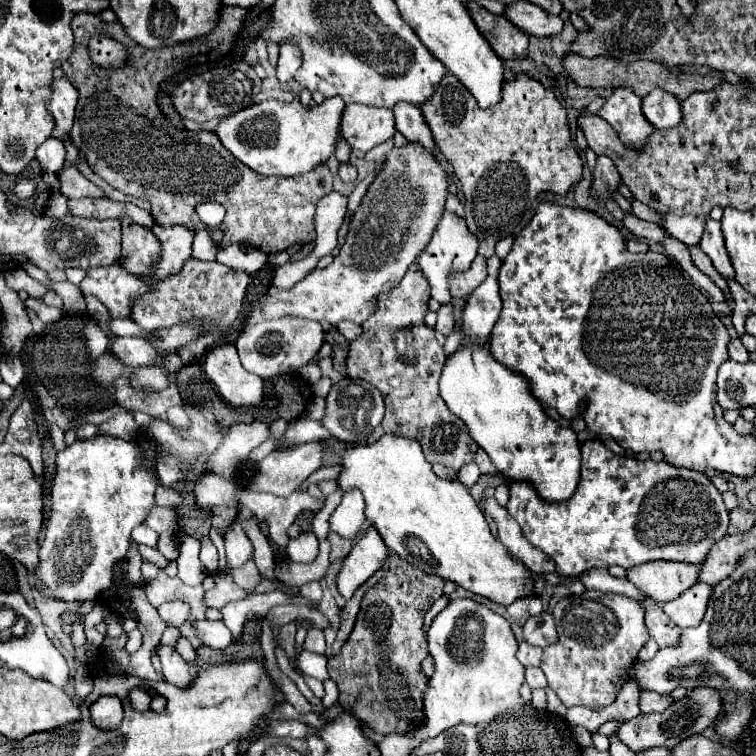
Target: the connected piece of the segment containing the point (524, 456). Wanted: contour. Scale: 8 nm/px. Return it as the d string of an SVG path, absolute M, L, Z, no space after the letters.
M472 345L456 351L444 365L440 395L448 409L470 429L496 471L508 481L526 481L548 503L566 501L580 481L580 441L574 429L560 427L528 391L528 385L492 359L490 345Z

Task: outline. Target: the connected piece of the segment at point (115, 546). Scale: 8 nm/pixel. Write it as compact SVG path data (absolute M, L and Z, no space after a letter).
M98 435L58 451L54 483L50 491L50 515L44 525L40 541L40 563L34 571L34 587L48 599L64 603L98 601L98 593L112 585L112 567L124 559L130 547L130 531L144 521L154 505L154 491L158 485L156 473L142 467L140 449L124 439Z

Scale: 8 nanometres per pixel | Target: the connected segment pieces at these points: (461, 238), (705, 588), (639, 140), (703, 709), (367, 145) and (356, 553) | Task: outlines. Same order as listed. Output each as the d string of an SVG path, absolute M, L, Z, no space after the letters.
M442 211L442 217L434 229L432 241L428 243L428 247L422 251L422 255L418 257L418 265L422 269L422 273L426 275L426 279L430 281L432 287L432 299L436 299L440 305L442 303L450 303L452 295L450 295L450 287L448 287L448 277L452 273L460 273L460 271L468 271L470 263L474 261L478 251L478 241L476 237L468 231L464 219L452 211Z
M696 583L696 587L690 587L684 595L680 595L674 601L668 601L662 605L664 613L680 627L698 627L704 613L708 599L712 595L712 587L706 583Z
M624 87L612 91L612 95L600 107L598 115L612 125L624 145L636 149L642 149L648 135L654 131L654 127L648 125L642 115L640 97L636 97L634 91L628 91Z
M696 687L690 691L690 695L686 695L684 699L676 701L672 707L668 707L668 711L664 713L648 713L648 715L638 715L626 723L620 725L620 729L616 731L616 737L634 753L652 749L652 747L666 747L666 749L674 749L680 741L698 735L702 731L706 731L716 717L720 715L720 693L716 689L704 689L704 687Z
M360 103L346 105L342 115L342 137L352 149L370 151L372 147L392 139L394 133L392 109Z
M370 525L342 563L336 583L344 599L350 599L352 593L384 565L386 557L388 557L388 547L380 537L378 529Z

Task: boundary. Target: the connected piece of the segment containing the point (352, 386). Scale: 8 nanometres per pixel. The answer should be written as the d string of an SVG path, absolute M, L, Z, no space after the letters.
M342 379L340 383L334 383L330 395L326 397L326 415L322 419L322 425L340 441L346 443L366 443L368 435L374 431L374 427L380 425L384 417L384 401L380 391L372 387L370 383L364 383L362 379Z

